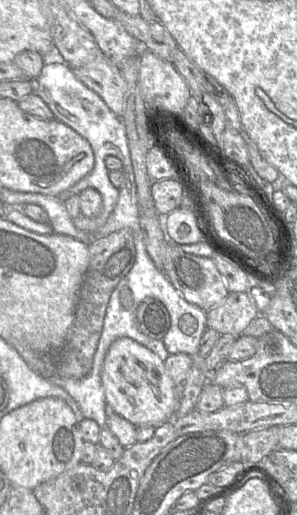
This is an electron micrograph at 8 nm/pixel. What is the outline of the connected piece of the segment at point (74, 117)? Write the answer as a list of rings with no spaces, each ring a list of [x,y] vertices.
[[[47,63],[44,65],[39,77],[34,80],[35,92],[42,98],[54,114],[54,119],[63,122],[83,138],[85,138],[94,154],[94,167],[83,179],[64,190],[58,195],[61,202],[65,202],[72,195],[79,195],[86,188],[97,190],[102,198],[102,209],[95,217],[79,215],[73,219],[73,223],[79,230],[86,233],[94,233],[102,227],[113,211],[119,196],[109,180],[108,169],[105,166],[107,156],[115,156],[122,162],[122,169],[131,161],[126,128],[122,119],[117,116],[104,100],[93,90],[85,86],[74,74],[66,63]]]

